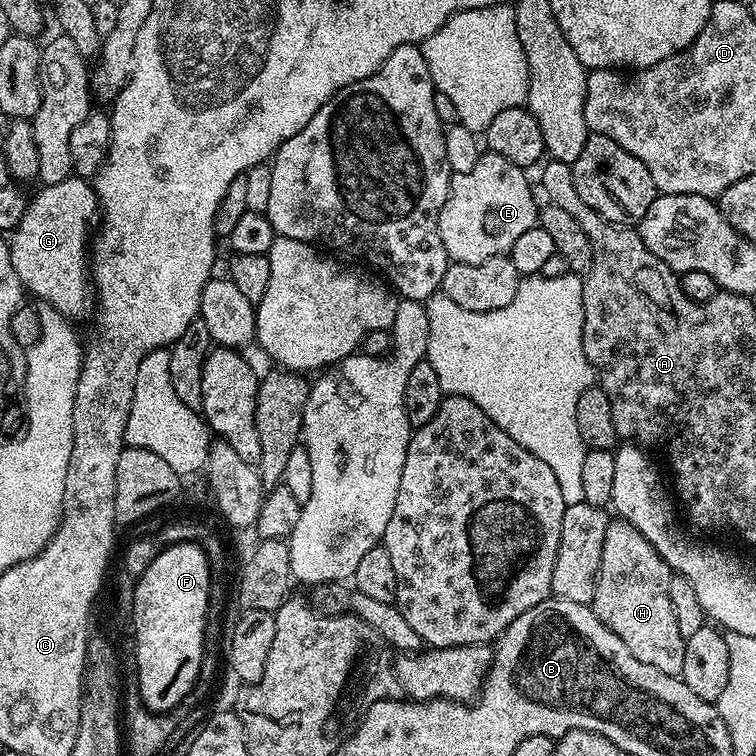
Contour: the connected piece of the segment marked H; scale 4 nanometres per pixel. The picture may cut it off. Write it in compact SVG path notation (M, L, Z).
M613 519L606 530L606 542L602 544L602 566L598 570L590 607L611 632L626 642L626 650L630 650L638 662L646 662L646 666L654 666L654 670L662 670L662 674L680 676L686 662L686 637L682 630L678 630L678 618L674 618L674 606L670 606L670 578L673 574L658 550L654 550L652 543L629 520Z

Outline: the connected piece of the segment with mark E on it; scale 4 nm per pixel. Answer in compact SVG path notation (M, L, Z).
M485 151L478 158L477 164L466 170L466 174L455 174L448 181L448 197L440 211L440 237L449 261L458 264L477 264L486 262L495 256L508 256L514 241L526 230L537 227L538 203L532 188L528 185L529 173L514 166L502 154Z

